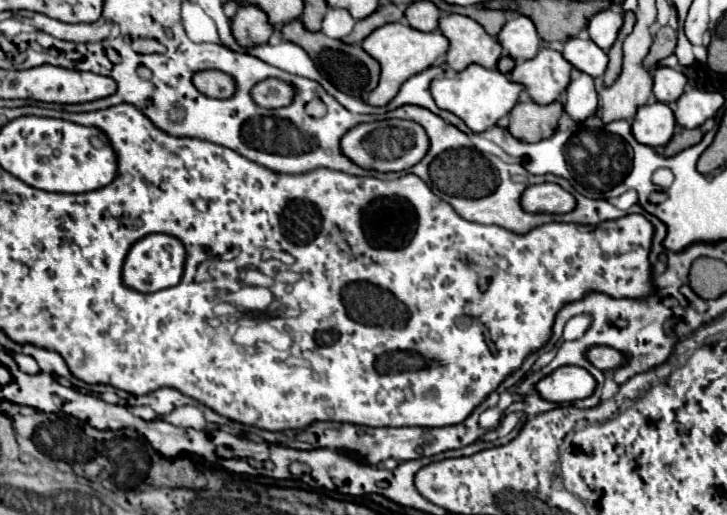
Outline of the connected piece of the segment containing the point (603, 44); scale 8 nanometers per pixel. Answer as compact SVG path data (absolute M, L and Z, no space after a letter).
M604 9L604 11L596 13L588 23L590 39L596 45L600 45L600 49L608 51L614 45L618 33L622 29L622 23L624 23L624 19L620 13L614 13L612 9Z

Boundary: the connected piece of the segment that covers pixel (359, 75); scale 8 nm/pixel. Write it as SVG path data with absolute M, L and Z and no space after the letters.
M294 19L290 23L286 23L282 27L282 35L286 41L292 41L296 45L300 45L308 55L310 59L314 61L314 65L318 67L318 71L334 85L338 87L340 91L344 93L350 93L350 95L356 95L356 97L362 97L364 101L368 99L370 91L378 85L378 77L380 77L380 65L378 61L368 55L360 45L348 45L340 39L330 39L326 37L322 31L308 31L304 27L304 23L300 19Z

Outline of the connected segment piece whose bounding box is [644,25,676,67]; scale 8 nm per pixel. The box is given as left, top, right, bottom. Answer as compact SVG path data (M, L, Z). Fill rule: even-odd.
M660 27L656 37L654 37L654 43L650 47L650 53L644 61L646 67L654 67L658 61L666 59L668 55L672 55L676 49L676 31L672 27Z

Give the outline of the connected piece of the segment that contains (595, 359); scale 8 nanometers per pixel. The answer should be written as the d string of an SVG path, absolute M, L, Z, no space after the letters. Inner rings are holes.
M592 347L588 349L586 357L590 359L590 363L602 371L610 371L610 369L618 369L620 365L626 363L626 355L620 353L618 349L612 347Z

